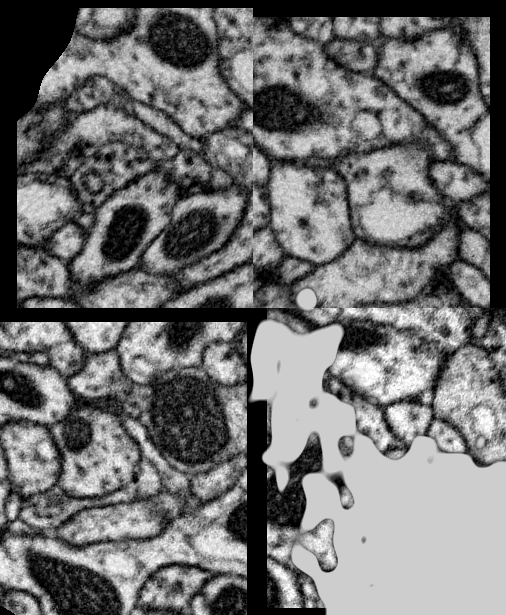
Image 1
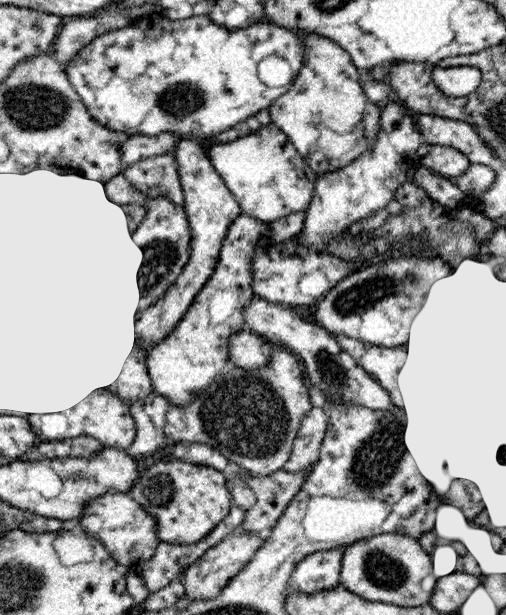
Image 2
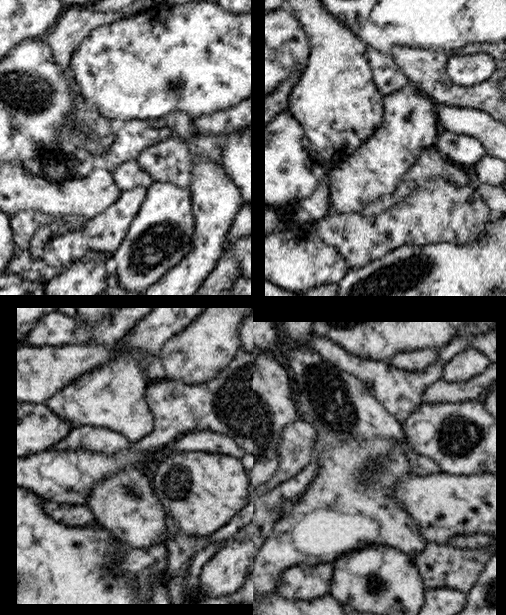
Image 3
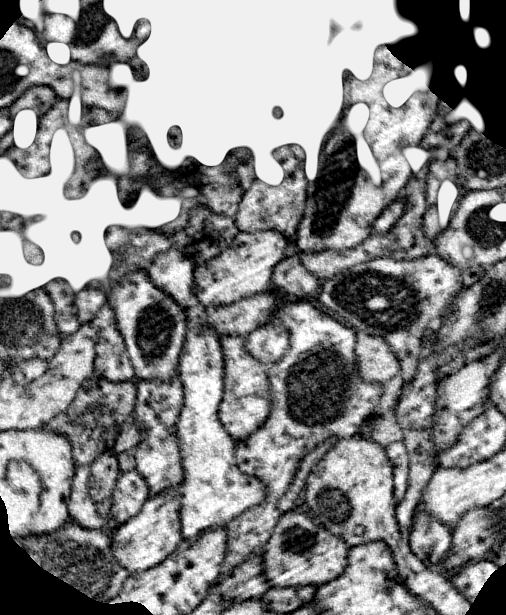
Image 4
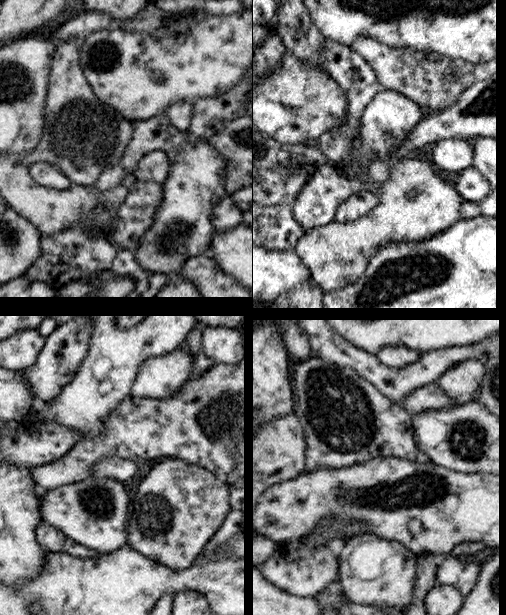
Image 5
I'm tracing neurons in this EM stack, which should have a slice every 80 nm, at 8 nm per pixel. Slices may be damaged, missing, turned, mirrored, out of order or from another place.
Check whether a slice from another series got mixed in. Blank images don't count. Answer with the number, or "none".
none

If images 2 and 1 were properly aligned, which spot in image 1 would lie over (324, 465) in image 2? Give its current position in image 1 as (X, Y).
(233, 494)

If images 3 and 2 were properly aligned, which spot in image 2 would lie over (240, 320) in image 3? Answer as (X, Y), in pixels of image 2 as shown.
(224, 331)

